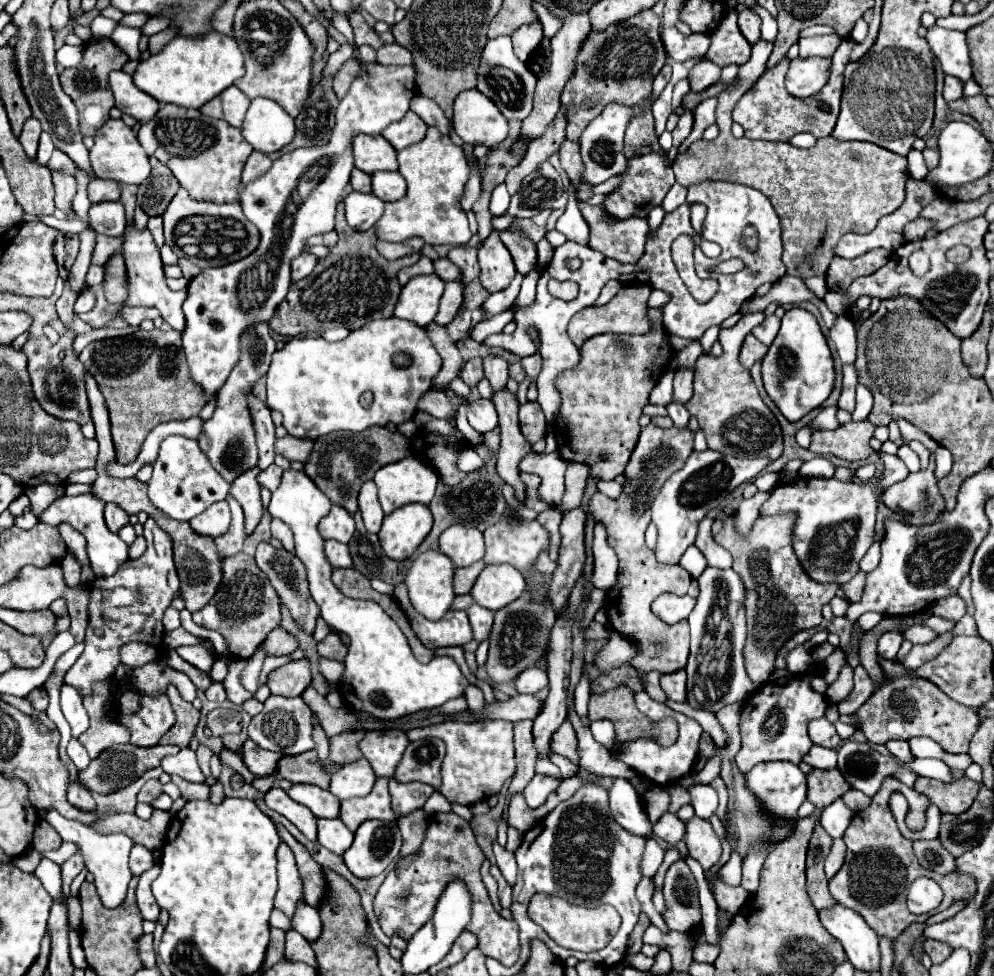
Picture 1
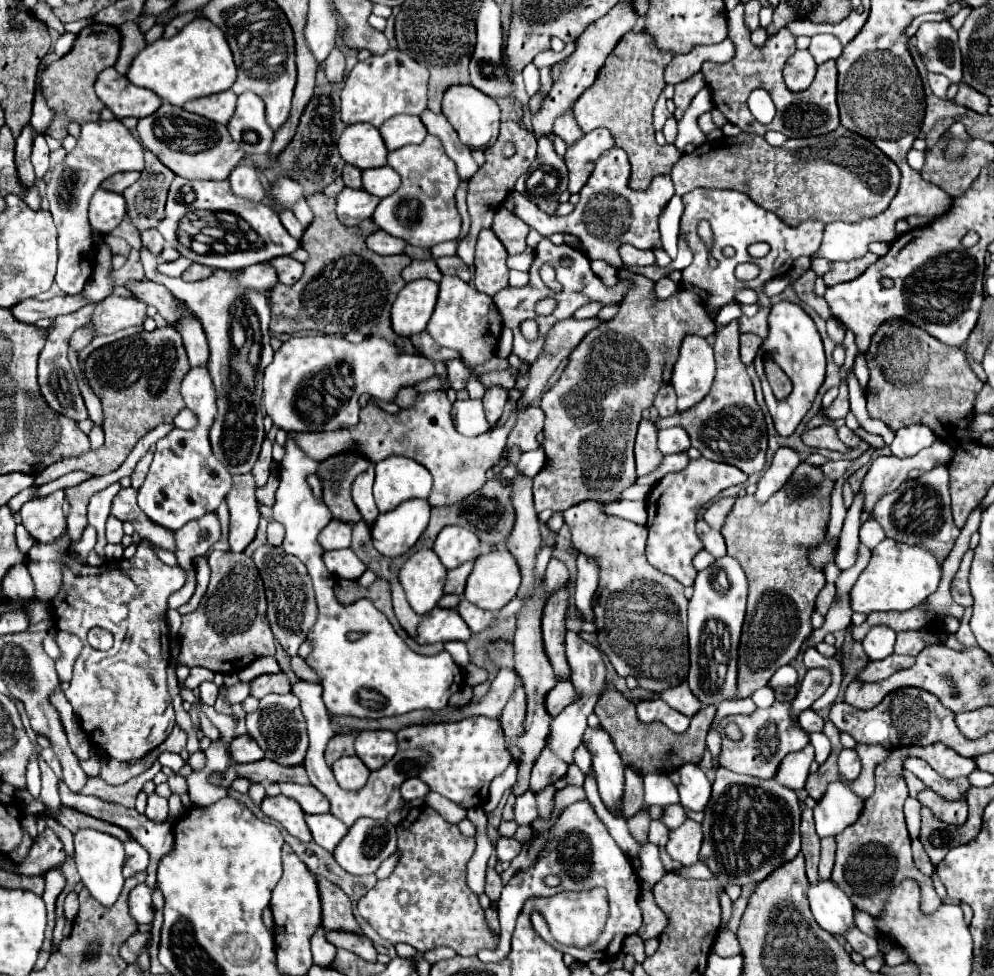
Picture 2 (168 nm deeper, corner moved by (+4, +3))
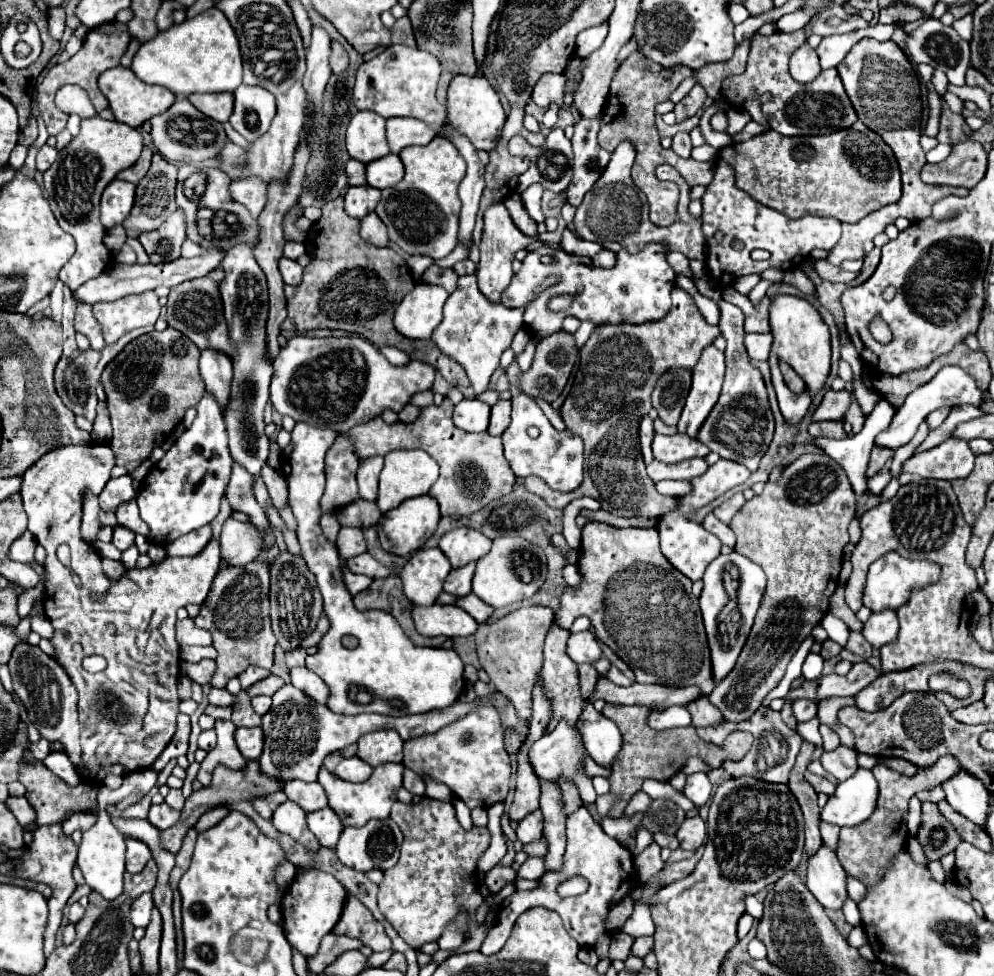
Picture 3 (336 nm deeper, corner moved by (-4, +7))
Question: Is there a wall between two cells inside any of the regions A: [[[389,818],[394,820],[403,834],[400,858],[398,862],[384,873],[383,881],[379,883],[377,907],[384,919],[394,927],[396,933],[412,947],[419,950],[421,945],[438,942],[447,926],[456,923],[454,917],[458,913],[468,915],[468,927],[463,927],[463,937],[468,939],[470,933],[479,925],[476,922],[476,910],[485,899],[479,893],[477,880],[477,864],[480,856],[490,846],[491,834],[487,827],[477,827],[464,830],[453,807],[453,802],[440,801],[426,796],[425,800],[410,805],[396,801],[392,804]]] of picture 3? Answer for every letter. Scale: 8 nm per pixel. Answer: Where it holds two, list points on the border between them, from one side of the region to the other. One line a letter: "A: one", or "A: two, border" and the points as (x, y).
A: one

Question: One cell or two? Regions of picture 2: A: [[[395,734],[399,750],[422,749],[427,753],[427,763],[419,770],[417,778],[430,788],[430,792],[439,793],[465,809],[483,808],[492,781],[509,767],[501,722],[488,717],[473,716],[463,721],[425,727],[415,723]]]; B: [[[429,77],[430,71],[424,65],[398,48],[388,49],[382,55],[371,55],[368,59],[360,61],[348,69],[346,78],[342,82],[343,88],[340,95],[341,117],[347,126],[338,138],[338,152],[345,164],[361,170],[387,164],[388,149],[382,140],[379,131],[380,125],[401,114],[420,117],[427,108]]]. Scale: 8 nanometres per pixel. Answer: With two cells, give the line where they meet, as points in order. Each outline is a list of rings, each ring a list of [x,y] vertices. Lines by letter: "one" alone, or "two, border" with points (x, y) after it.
A: one
B: two, border (347, 125), (353, 122), (364, 121), (370, 122), (378, 128)

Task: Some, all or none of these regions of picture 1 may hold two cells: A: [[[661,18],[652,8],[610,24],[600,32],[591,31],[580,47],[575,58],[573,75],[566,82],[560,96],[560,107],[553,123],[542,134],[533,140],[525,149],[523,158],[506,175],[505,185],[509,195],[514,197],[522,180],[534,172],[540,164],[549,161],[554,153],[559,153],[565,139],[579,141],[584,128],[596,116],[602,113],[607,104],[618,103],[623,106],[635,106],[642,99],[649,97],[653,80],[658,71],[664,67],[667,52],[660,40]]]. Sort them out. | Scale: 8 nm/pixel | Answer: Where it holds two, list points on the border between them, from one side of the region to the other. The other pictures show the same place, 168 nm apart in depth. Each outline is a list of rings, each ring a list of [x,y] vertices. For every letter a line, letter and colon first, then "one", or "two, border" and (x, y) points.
A: two, border (562, 108), (566, 121), (564, 129), (566, 138)

